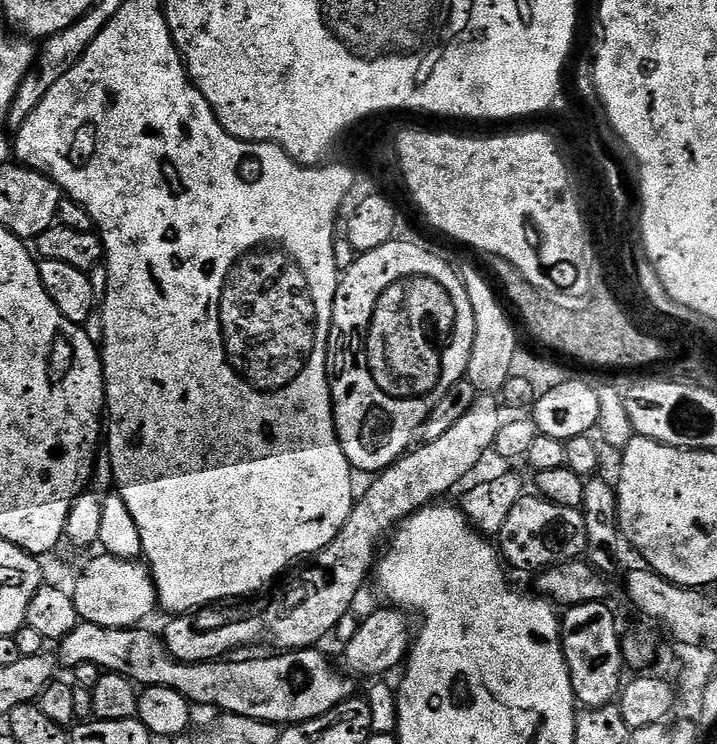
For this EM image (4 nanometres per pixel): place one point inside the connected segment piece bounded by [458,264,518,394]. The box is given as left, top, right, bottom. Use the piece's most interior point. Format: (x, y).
(489, 368)

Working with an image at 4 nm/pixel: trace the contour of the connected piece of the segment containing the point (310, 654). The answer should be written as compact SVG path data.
M81 623L78 627L71 632L65 640L59 641L58 648L58 660L61 665L64 664L68 667L68 670L75 670L79 664L93 664L98 666L104 672L113 672L119 676L125 676L128 680L131 680L133 684L137 686L143 686L144 688L169 688L170 690L178 690L178 694L182 694L182 698L186 698L188 703L193 706L199 706L199 704L205 704L208 708L218 708L221 713L232 713L234 715L241 716L242 718L260 720L262 723L273 724L275 726L303 726L313 722L320 722L327 712L335 713L343 700L348 700L352 696L352 684L353 681L349 679L347 675L339 667L335 668L326 657L320 653L319 647L314 648L302 648L299 652L286 652L281 651L279 654L272 654L276 656L268 656L265 660L236 660L240 658L225 658L223 660L213 660L211 664L187 664L186 662L178 662L168 652L168 648L165 647L163 639L159 635L156 636L152 632L147 632L147 627L137 626L134 628L103 628L97 624L85 624Z

